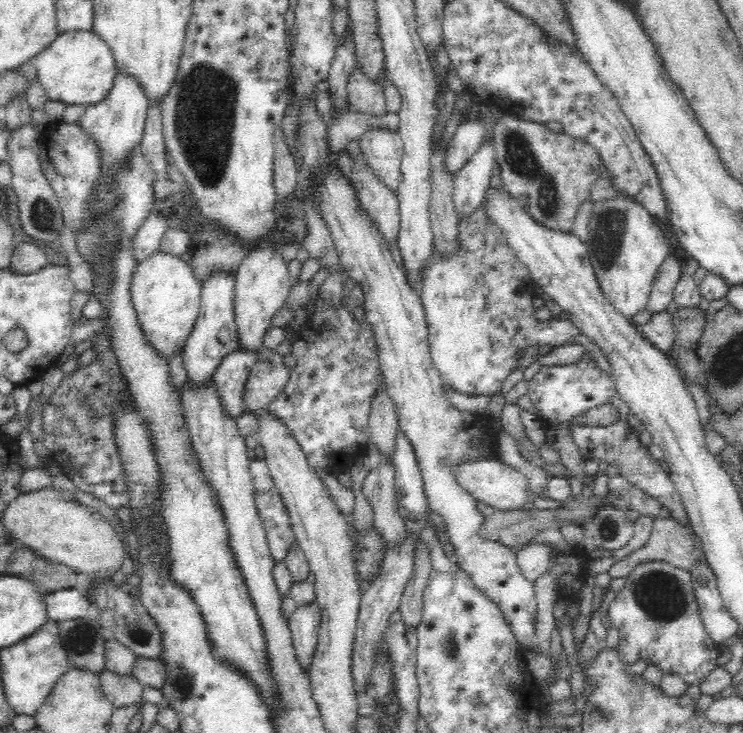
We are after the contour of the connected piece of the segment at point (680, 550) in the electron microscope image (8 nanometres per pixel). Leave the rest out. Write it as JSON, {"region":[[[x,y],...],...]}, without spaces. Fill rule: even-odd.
{"region":[[[658,515],[653,517],[653,531],[648,542],[642,548],[628,553],[622,560],[615,562],[608,571],[608,574],[610,574],[611,578],[624,578],[638,564],[648,562],[648,560],[668,562],[678,568],[691,572],[692,565],[700,559],[706,561],[701,547],[701,540],[695,535],[693,529],[678,524],[671,516]]]}

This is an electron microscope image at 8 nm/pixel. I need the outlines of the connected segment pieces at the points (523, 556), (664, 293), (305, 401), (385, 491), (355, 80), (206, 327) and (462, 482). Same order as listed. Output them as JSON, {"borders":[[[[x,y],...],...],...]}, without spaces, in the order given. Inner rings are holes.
{"borders":[[[[549,543],[524,545],[516,552],[516,562],[528,582],[534,583],[547,571],[549,565]]],[[[671,254],[668,255],[653,280],[648,302],[643,310],[652,315],[666,310],[666,306],[673,300],[675,286],[682,276],[680,262]]],[[[300,278],[291,284],[284,306],[294,309],[295,312],[302,305],[307,317],[301,329],[292,331],[289,324],[284,326],[284,337],[291,344],[290,354],[296,358],[296,365],[290,368],[288,382],[271,404],[268,404],[266,410],[269,414],[282,419],[282,423],[292,431],[300,448],[305,452],[309,467],[316,472],[334,464],[336,462],[334,458],[348,460],[346,454],[357,454],[369,443],[368,419],[372,412],[371,400],[375,392],[384,387],[384,382],[374,333],[367,321],[357,322],[343,304],[329,306],[319,298],[319,295],[314,303],[310,303],[309,292],[308,282],[303,282]],[[309,304],[314,304],[314,308],[308,309]]],[[[381,455],[378,465],[364,479],[362,492],[373,508],[373,526],[386,539],[388,548],[395,547],[405,537],[406,529],[395,499],[393,461]]],[[[357,66],[348,75],[347,91],[354,110],[370,116],[387,112],[382,86],[370,80]]],[[[221,271],[213,273],[212,277],[209,277],[208,280],[201,284],[201,304],[198,318],[181,352],[187,380],[189,380],[195,388],[202,388],[204,384],[208,384],[210,378],[213,378],[216,368],[218,368],[220,362],[224,360],[224,356],[232,354],[232,352],[238,350],[240,346],[235,323],[235,282],[236,278],[234,278],[232,273]],[[224,330],[226,330],[226,334],[228,334],[228,340],[221,342],[218,334],[224,332]]],[[[464,459],[460,463],[454,463],[451,468],[456,482],[477,502],[486,503],[495,509],[520,509],[528,500],[530,490],[528,479],[500,459]]]]}

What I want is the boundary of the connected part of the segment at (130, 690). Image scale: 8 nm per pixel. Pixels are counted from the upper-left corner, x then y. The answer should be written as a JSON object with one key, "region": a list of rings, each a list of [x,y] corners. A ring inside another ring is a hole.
{"region":[[[102,670],[99,673],[100,687],[113,707],[126,707],[138,705],[141,708],[144,686],[140,685],[131,675],[117,674],[110,670]]]}

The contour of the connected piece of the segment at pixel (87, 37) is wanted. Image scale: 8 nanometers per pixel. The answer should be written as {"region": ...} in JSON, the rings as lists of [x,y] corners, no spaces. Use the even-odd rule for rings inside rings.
{"region":[[[68,31],[60,33],[34,58],[37,79],[47,98],[72,104],[96,104],[108,96],[118,73],[116,59],[102,37],[92,31]]]}

